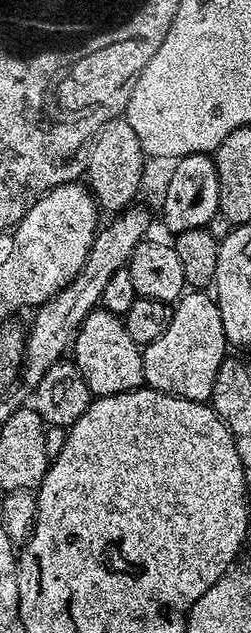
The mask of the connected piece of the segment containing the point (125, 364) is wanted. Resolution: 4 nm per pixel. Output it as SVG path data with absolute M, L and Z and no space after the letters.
M100 307L87 315L71 346L72 360L77 362L83 379L87 379L87 387L94 398L130 393L132 389L142 388L145 385L142 352L142 346L127 335L124 320Z

